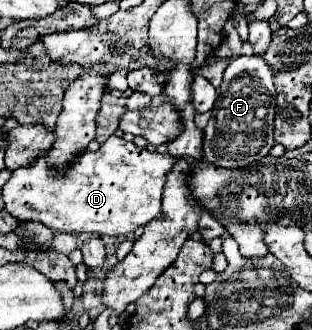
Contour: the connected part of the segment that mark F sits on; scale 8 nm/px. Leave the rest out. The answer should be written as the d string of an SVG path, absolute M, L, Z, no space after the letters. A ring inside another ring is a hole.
M238 56L224 70L216 106L204 128L204 160L224 168L244 168L262 160L274 146L276 88L272 70L262 56Z

